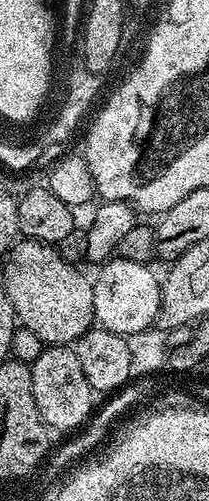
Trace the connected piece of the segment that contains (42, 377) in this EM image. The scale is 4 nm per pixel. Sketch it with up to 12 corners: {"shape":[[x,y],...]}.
{"shape":[[43,346],[30,364],[46,426],[83,428],[96,392],[73,346]]}

